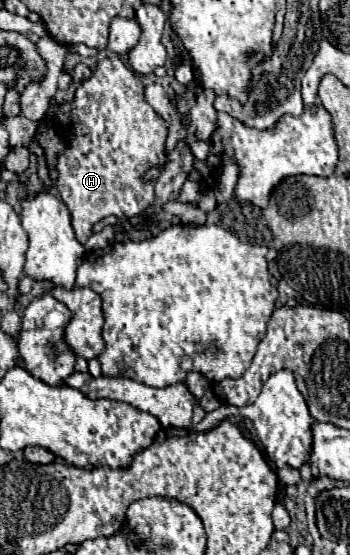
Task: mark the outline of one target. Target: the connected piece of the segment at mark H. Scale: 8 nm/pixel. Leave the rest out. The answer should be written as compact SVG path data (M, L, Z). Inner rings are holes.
M112 54L106 56L98 62L94 68L92 78L84 80L80 88L76 90L76 98L69 102L58 103L58 106L48 108L48 118L54 118L54 124L66 134L68 138L68 148L58 156L58 192L68 206L70 218L72 218L72 228L76 232L76 240L84 245L90 234L92 226L106 218L106 216L116 216L116 218L130 218L138 216L148 204L154 200L154 180L144 184L142 174L152 168L164 164L164 142L168 136L168 122L164 122L152 106L144 100L144 84L140 78L128 70L120 56Z

